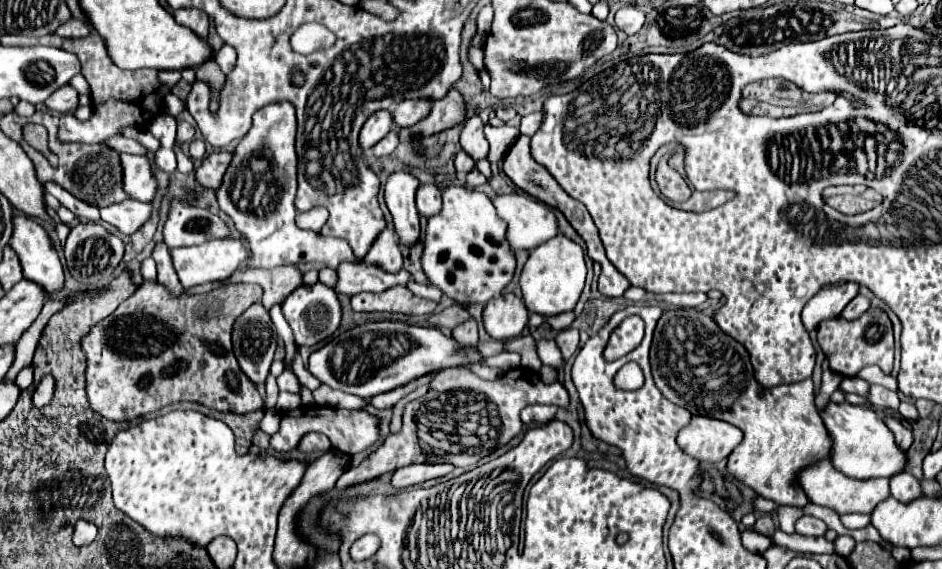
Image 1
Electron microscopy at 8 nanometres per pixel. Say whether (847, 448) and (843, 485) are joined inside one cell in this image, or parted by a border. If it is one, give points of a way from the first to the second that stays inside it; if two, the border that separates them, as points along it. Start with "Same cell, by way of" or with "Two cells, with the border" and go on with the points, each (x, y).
Two cells, with the border (829, 459), (839, 472), (843, 472), (843, 474), (851, 478), (859, 480), (869, 478), (889, 479)

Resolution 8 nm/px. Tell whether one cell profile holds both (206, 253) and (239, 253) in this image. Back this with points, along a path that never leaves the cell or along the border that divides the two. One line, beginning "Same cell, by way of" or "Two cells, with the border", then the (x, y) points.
Same cell, by way of (222, 259)

